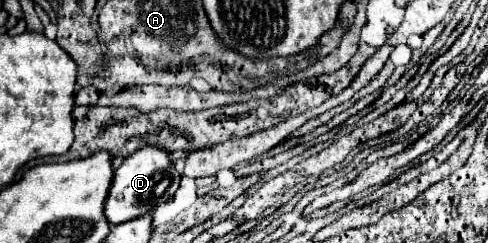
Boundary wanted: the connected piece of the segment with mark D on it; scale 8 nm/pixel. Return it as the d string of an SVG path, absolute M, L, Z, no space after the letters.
M142 146L130 158L126 158L120 168L114 172L112 186L108 190L108 202L104 202L104 216L112 226L128 222L132 218L140 218L160 204L168 202L174 192L178 190L180 174L176 172L174 164L168 160L168 152L158 146Z

